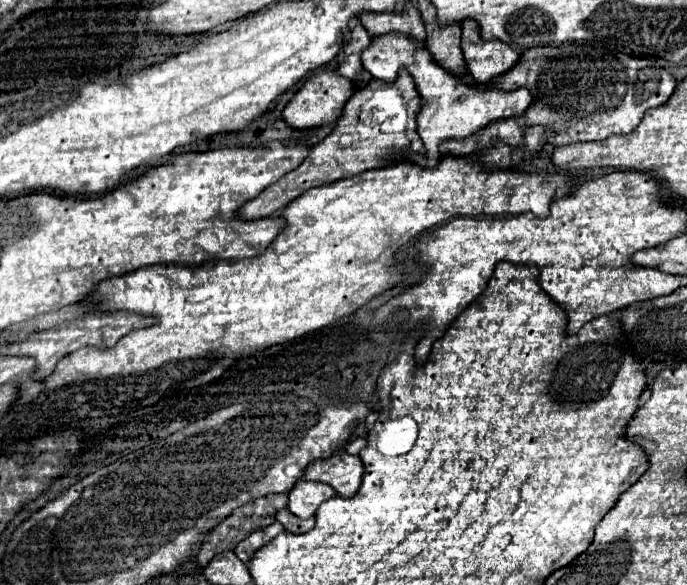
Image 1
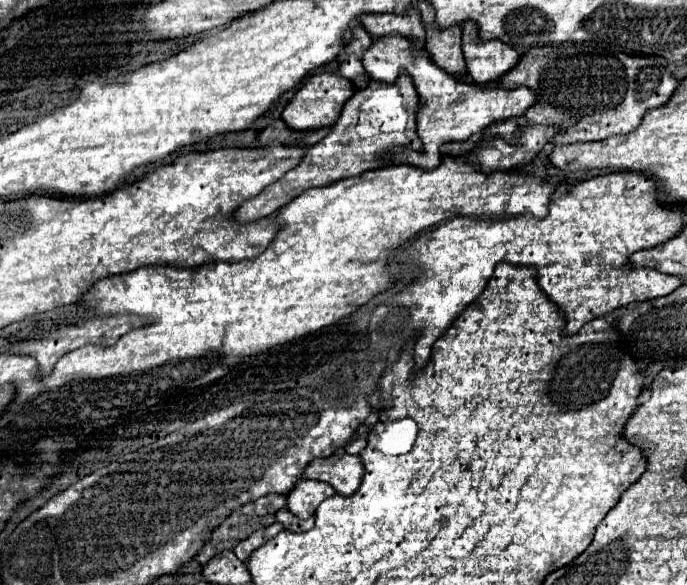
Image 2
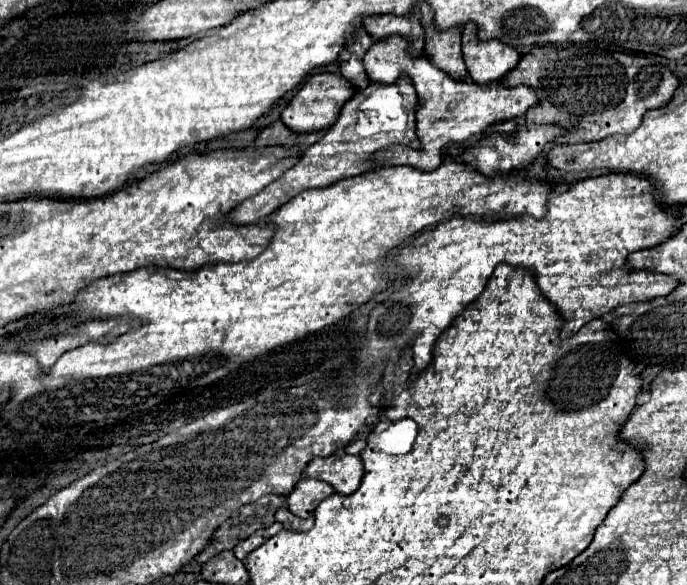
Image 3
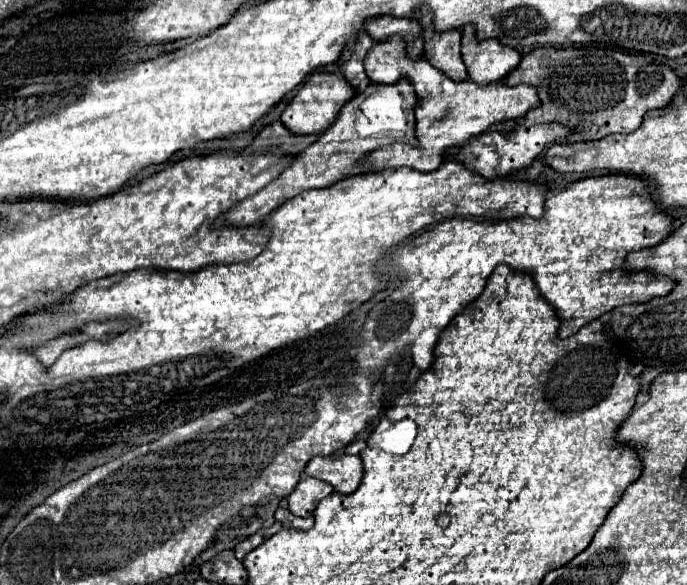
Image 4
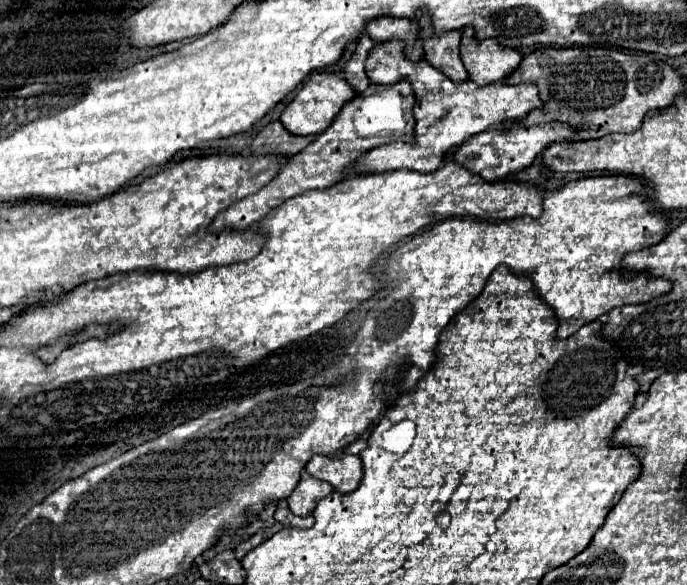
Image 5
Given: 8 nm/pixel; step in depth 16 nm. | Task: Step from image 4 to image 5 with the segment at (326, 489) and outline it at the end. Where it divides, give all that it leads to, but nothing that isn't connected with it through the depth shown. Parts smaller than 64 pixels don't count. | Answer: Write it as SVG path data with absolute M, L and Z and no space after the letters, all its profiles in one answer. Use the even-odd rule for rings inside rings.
M304 474L294 492L288 496L288 506L296 516L310 516L316 504L328 496L334 488L318 478L312 478L310 474Z

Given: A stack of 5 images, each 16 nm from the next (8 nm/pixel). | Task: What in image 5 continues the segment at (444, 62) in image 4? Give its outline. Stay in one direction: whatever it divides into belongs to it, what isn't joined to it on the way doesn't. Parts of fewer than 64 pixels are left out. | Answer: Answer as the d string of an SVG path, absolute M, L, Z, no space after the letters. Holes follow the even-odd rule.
M428 16L418 20L420 38L424 42L424 60L442 70L454 84L462 84L468 80L468 74L460 60L460 32L446 32L444 36L432 36L428 28Z

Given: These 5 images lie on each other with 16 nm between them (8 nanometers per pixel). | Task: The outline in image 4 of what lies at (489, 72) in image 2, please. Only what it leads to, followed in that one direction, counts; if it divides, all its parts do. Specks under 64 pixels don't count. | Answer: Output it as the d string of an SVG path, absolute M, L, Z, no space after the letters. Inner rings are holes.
M464 26L462 60L470 80L486 86L490 82L502 82L520 64L522 56L498 40L476 40L474 26Z

